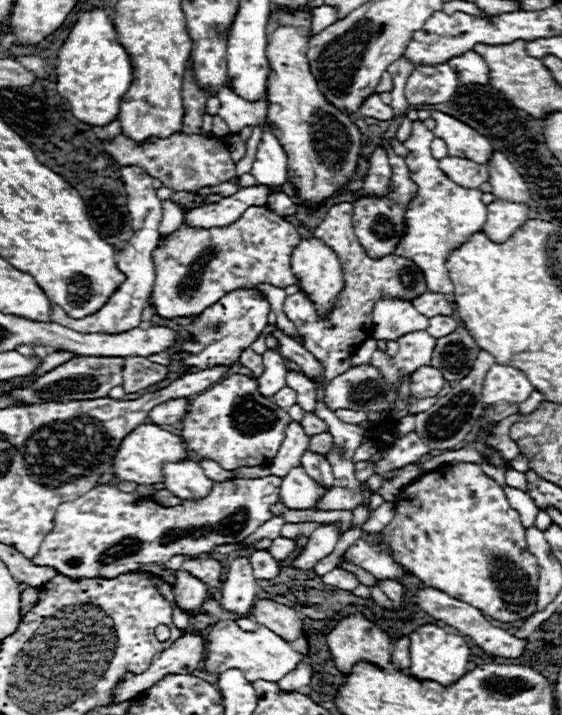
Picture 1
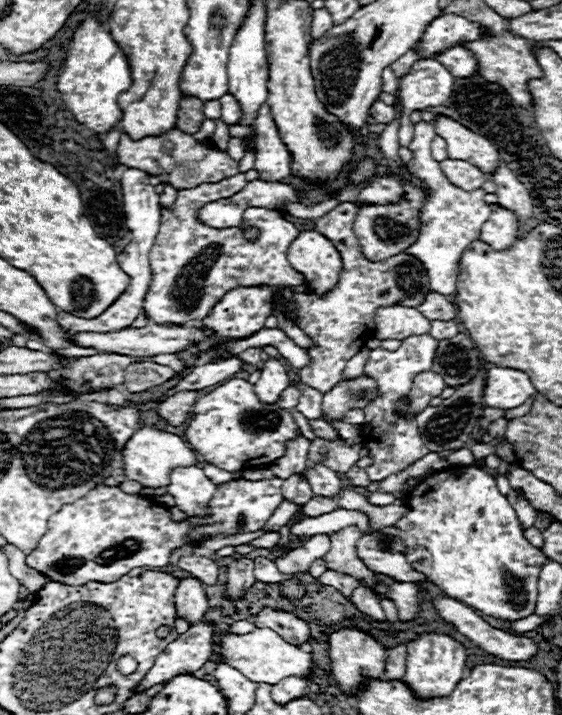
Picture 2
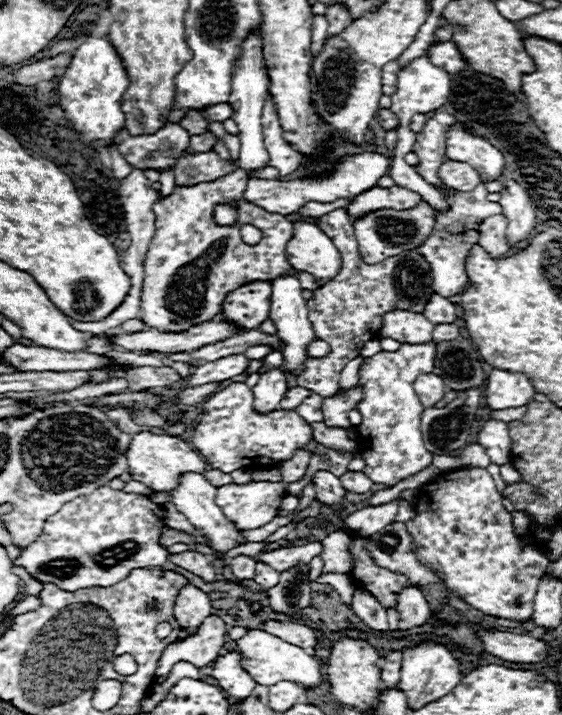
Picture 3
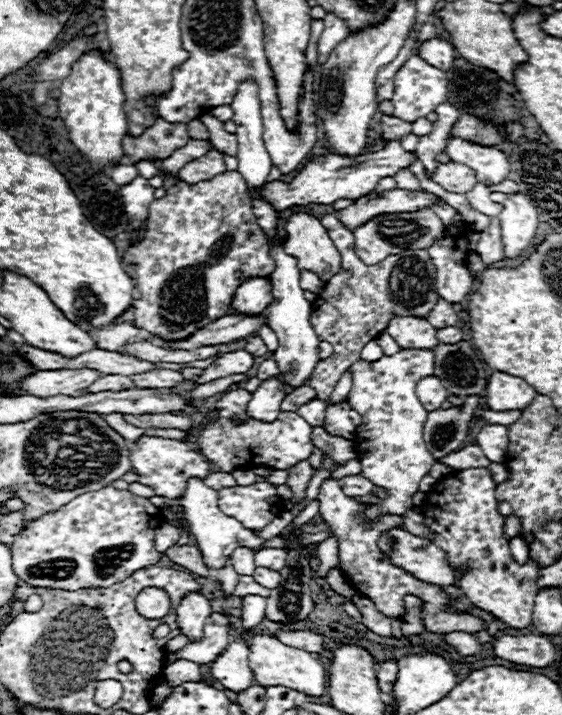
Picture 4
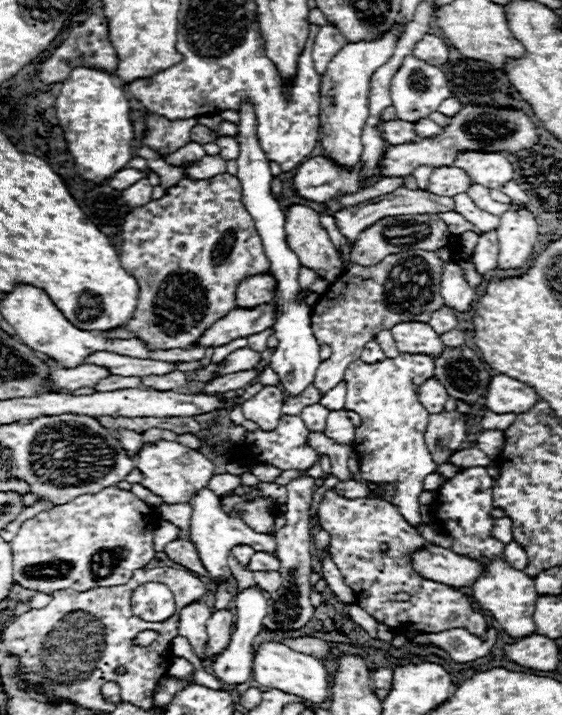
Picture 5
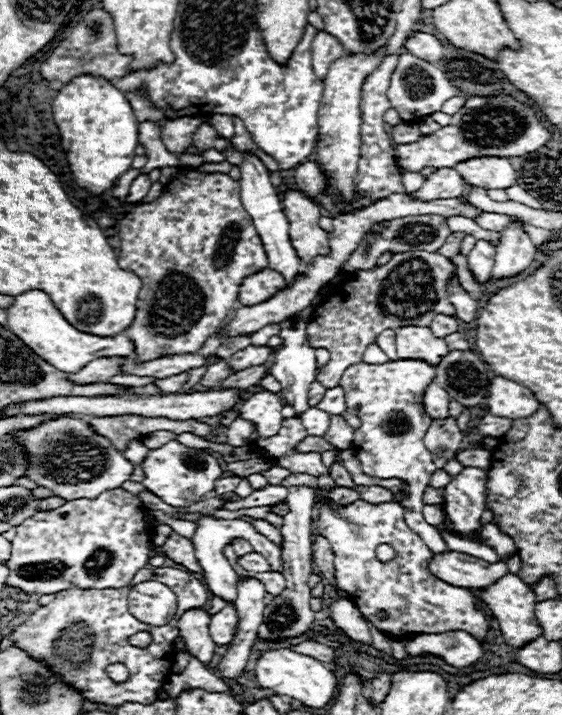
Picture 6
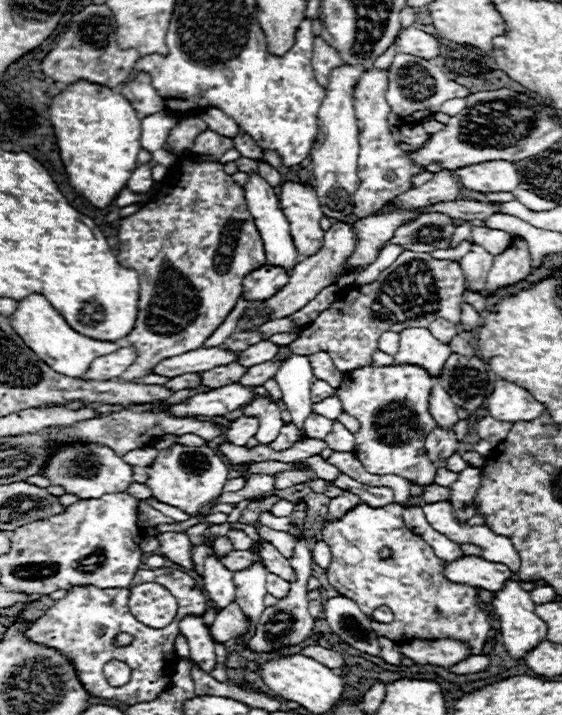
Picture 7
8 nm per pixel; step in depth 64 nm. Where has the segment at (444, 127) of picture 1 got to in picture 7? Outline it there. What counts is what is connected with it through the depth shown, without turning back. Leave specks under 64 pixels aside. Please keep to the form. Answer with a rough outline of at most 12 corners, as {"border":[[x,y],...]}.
{"border":[[512,162],[456,170],[474,192],[512,192],[520,176]]}

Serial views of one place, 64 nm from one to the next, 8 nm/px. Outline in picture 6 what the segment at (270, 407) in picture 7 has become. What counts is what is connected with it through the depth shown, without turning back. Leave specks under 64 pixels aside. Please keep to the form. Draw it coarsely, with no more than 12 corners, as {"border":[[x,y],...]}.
{"border":[[268,390],[242,404],[240,416],[252,420],[258,436],[278,434],[282,398]]}

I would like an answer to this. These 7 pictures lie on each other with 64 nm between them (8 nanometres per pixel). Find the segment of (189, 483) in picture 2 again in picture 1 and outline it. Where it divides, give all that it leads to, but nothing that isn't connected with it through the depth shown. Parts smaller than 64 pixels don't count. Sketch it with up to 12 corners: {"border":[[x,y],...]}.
{"border":[[168,462],[164,486],[184,500],[210,494],[198,462]]}

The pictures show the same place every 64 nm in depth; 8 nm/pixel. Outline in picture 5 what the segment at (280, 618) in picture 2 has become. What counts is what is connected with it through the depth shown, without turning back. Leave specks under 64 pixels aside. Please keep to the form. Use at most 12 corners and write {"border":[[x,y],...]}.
{"border":[[312,636],[284,640],[298,652],[328,658],[330,646]]}

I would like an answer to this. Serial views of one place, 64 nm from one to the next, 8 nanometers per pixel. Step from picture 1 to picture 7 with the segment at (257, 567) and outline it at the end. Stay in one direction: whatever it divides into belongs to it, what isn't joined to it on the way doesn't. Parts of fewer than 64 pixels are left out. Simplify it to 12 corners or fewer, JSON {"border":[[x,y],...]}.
{"border":[[268,574],[268,594],[286,598],[290,584],[282,578]]}

